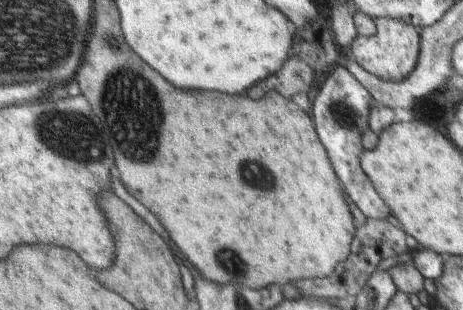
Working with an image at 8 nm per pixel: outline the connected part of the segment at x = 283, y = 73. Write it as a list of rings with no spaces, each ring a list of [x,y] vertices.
[[[295,55],[287,60],[287,64],[283,64],[279,72],[275,72],[275,76],[267,76],[263,84],[255,84],[255,88],[249,88],[251,92],[247,92],[247,96],[259,98],[267,90],[275,90],[281,96],[291,98],[297,92],[306,93],[311,80],[313,80],[311,67],[301,57]]]

